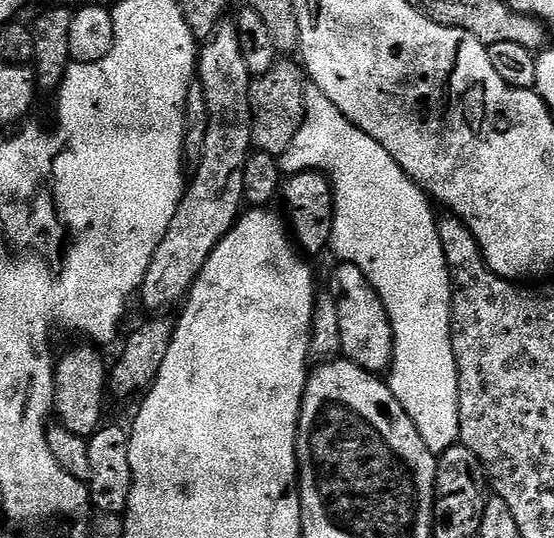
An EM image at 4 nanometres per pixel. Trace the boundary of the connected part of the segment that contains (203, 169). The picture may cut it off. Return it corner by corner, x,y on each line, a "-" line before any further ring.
221,23
214,35
202,42
197,53
197,81
209,103
209,127
205,131
203,154
194,166
195,178
192,181
190,178
186,186
177,215
173,215
173,223
169,223
169,231
165,231
165,239
161,239
157,251
153,251
153,263
149,263
149,271
145,271
137,294
148,314
162,314
167,311
163,309
178,306
186,298
209,255
234,227
244,208
241,178
253,149
249,111
252,80
245,59
241,59
241,43
237,43
234,24

